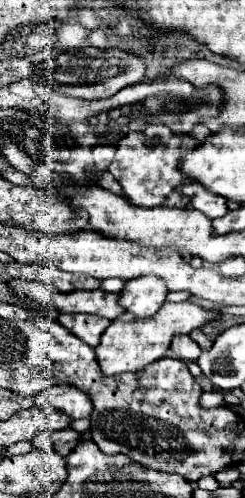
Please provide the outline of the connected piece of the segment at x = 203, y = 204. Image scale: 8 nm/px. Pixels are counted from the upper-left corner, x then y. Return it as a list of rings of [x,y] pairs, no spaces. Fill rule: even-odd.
[[[202,183],[184,185],[182,191],[192,199],[192,207],[206,213],[206,217],[210,217],[210,219],[216,219],[216,217],[222,217],[228,213],[226,199],[222,195],[208,191]]]

